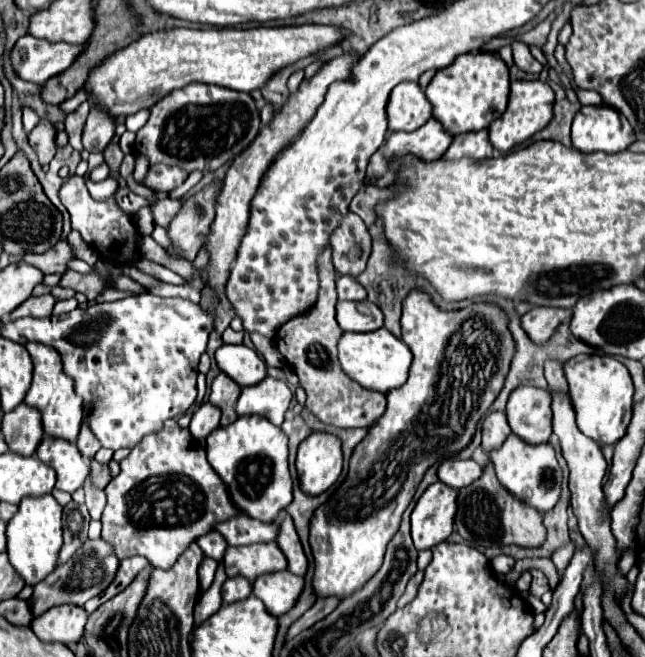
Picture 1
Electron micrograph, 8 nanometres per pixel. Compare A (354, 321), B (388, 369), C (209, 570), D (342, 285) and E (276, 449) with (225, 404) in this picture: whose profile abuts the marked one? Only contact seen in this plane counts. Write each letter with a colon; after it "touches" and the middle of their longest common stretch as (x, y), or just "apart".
A: apart
B: apart
C: apart
D: apart
E: touches (230, 423)

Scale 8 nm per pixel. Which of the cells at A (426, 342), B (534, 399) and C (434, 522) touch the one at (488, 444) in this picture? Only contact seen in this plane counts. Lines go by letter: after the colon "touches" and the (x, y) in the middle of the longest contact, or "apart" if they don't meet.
A: touches (483, 416)
B: touches (507, 422)
C: apart

